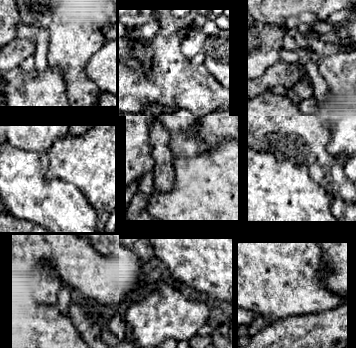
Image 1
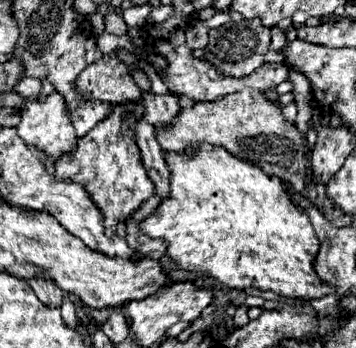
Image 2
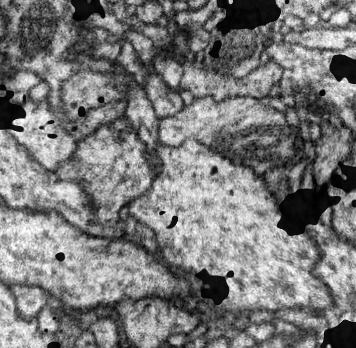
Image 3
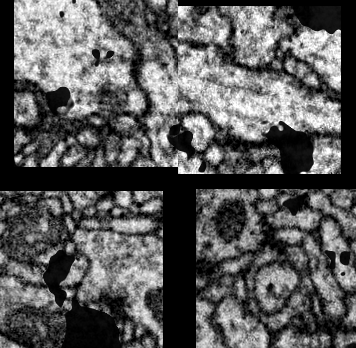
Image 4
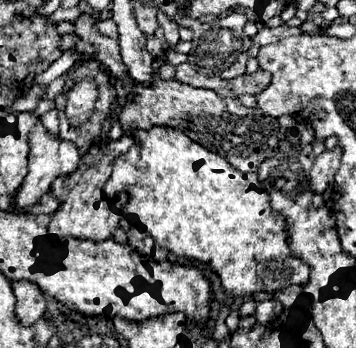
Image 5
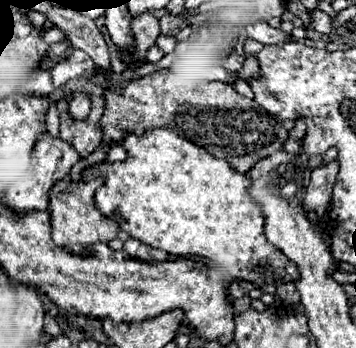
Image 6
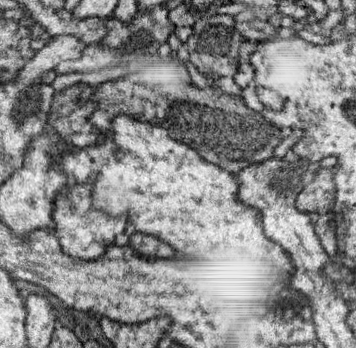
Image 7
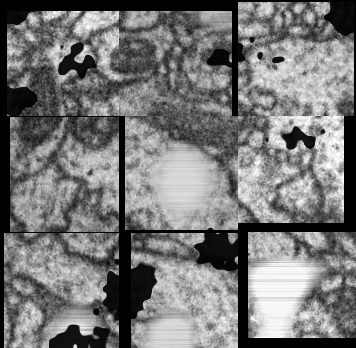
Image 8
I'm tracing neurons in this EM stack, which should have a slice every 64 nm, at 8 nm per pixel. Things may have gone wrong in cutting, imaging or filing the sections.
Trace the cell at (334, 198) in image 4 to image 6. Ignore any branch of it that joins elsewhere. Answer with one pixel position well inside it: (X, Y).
(146, 29)

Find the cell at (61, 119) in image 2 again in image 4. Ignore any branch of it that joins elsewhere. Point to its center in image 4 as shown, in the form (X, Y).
(246, 337)

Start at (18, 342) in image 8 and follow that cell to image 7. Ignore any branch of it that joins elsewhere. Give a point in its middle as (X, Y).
(42, 318)

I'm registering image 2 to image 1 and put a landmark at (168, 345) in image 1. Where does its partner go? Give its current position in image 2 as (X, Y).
(171, 330)

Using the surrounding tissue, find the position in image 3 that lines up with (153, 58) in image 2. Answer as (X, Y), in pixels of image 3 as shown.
(164, 67)

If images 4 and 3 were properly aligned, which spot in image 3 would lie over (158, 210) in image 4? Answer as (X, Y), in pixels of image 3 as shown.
(341, 25)

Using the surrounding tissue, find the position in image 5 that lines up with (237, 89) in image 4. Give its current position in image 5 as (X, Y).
(73, 259)

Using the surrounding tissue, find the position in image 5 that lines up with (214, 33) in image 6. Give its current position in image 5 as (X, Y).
(214, 46)

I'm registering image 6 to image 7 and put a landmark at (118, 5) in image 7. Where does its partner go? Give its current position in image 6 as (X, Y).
(110, 14)

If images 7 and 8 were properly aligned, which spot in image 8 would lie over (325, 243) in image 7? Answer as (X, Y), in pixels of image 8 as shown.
(338, 239)

